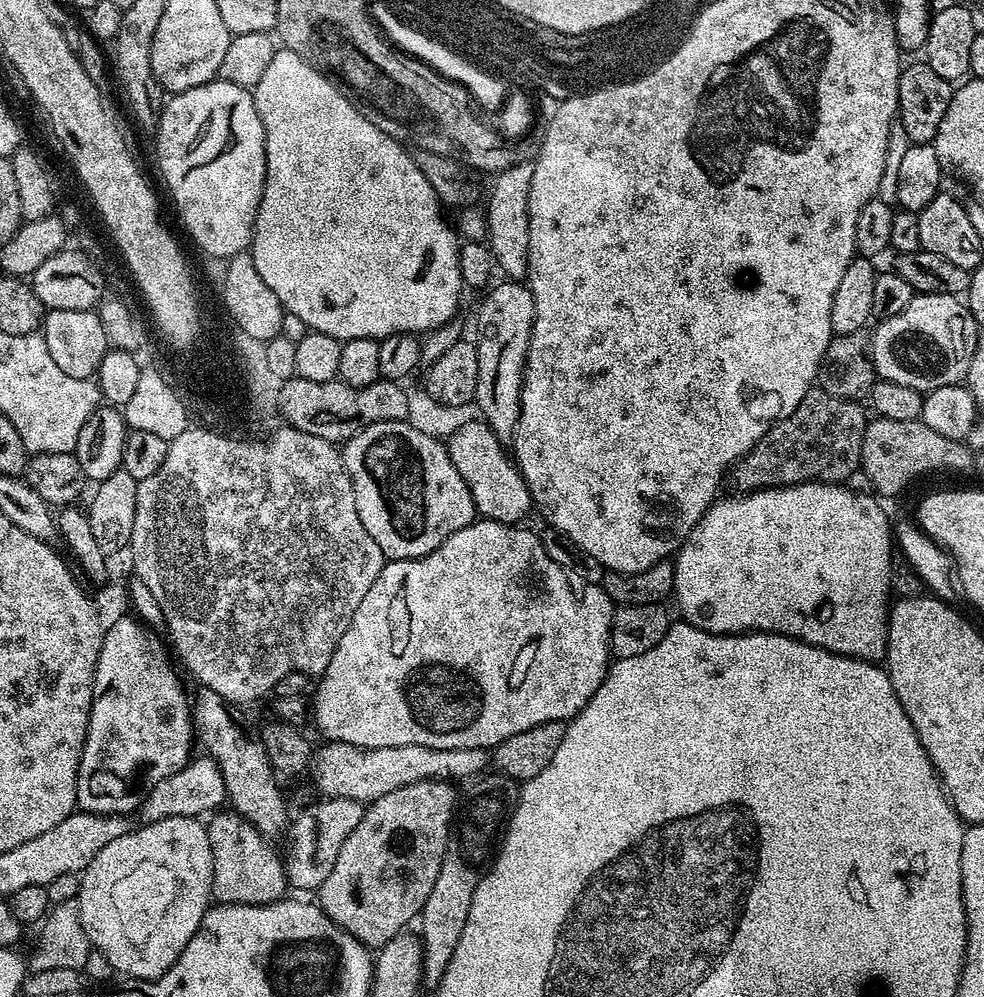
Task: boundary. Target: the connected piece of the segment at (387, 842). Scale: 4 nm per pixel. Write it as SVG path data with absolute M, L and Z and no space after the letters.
M423 780L422 782L414 782L410 786L402 786L402 790L390 790L390 794L382 794L382 798L371 801L365 807L362 822L358 822L358 826L354 826L350 838L346 838L346 842L342 842L342 850L338 850L338 862L334 862L334 870L330 870L326 882L322 882L322 886L318 890L318 896L320 896L318 897L318 903L321 910L329 918L341 924L356 939L363 940L369 949L379 950L396 935L403 933L409 927L407 924L411 920L413 923L426 906L426 898L430 898L430 890L434 890L434 881L437 880L440 873L442 858L446 854L448 838L454 827L454 813L458 808L458 796L456 800L456 792L452 788L455 787L447 780Z

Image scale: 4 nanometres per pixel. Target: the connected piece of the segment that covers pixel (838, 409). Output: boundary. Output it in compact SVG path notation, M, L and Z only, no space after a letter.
M813 386L789 416L776 421L744 458L736 461L730 472L730 480L732 476L736 487L733 489L746 493L811 480L819 480L821 484L848 482L860 468L862 438L869 422L860 408L863 407L857 401L826 394L826 390Z

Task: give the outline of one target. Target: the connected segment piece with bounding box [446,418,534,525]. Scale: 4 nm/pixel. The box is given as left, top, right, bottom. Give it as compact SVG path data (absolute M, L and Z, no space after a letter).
M475 419L466 421L461 428L453 430L452 437L447 437L446 447L450 462L454 462L454 470L462 474L462 482L466 482L477 513L483 519L519 525L523 521L520 519L534 508L528 484L522 478L515 459L506 451L502 441L492 433L492 427L484 423L483 419Z

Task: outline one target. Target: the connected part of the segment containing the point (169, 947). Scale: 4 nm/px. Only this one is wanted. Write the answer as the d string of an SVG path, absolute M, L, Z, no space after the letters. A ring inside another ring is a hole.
M194 816L190 818L162 818L153 824L139 825L133 828L130 834L122 834L122 838L114 838L114 842L109 842L104 849L98 850L98 854L94 854L90 866L86 866L84 871L80 873L78 903L82 926L85 928L85 934L88 935L91 947L95 951L101 952L106 958L106 962L110 962L113 973L119 974L121 972L124 976L132 976L128 978L133 981L156 980L162 974L166 974L166 970L170 970L170 966L174 966L174 962L180 957L182 950L186 950L186 942L190 942L190 938L194 938L202 918L213 903L212 851L205 821Z

